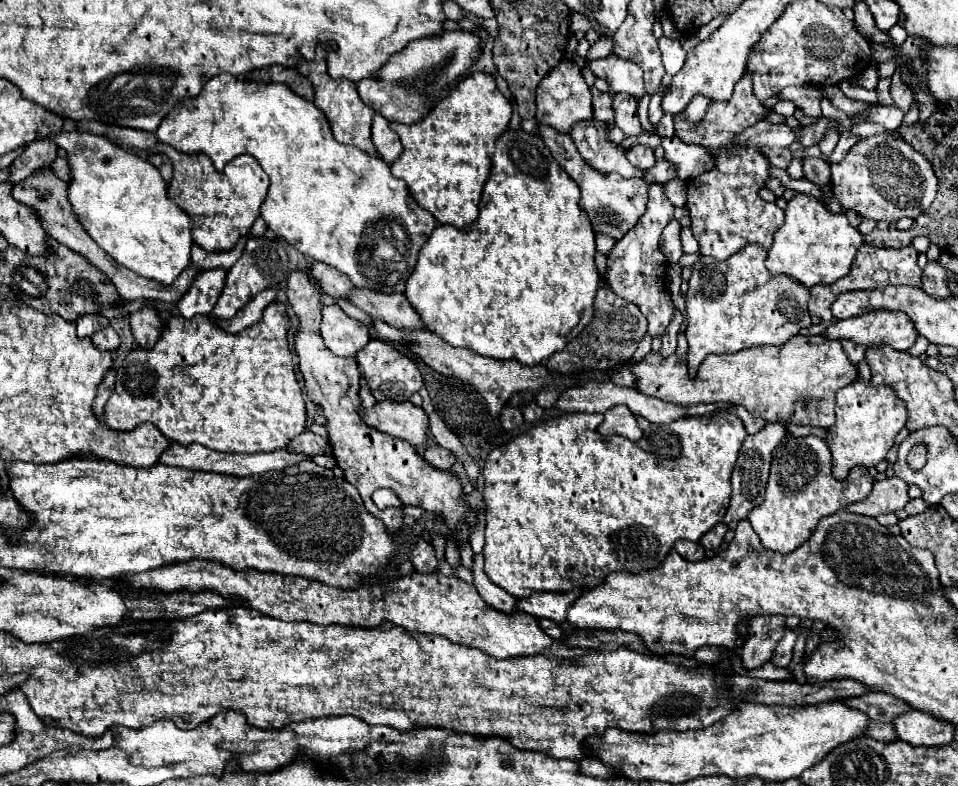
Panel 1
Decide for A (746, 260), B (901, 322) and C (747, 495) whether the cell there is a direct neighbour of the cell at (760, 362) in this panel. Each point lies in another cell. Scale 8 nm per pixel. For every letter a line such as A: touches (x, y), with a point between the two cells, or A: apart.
A: touches (734, 352)
B: touches (829, 338)
C: touches (776, 422)

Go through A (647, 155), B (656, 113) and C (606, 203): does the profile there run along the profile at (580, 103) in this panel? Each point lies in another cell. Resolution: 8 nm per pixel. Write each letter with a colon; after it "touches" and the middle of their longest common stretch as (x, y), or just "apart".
A: apart
B: apart
C: touches (553, 128)

